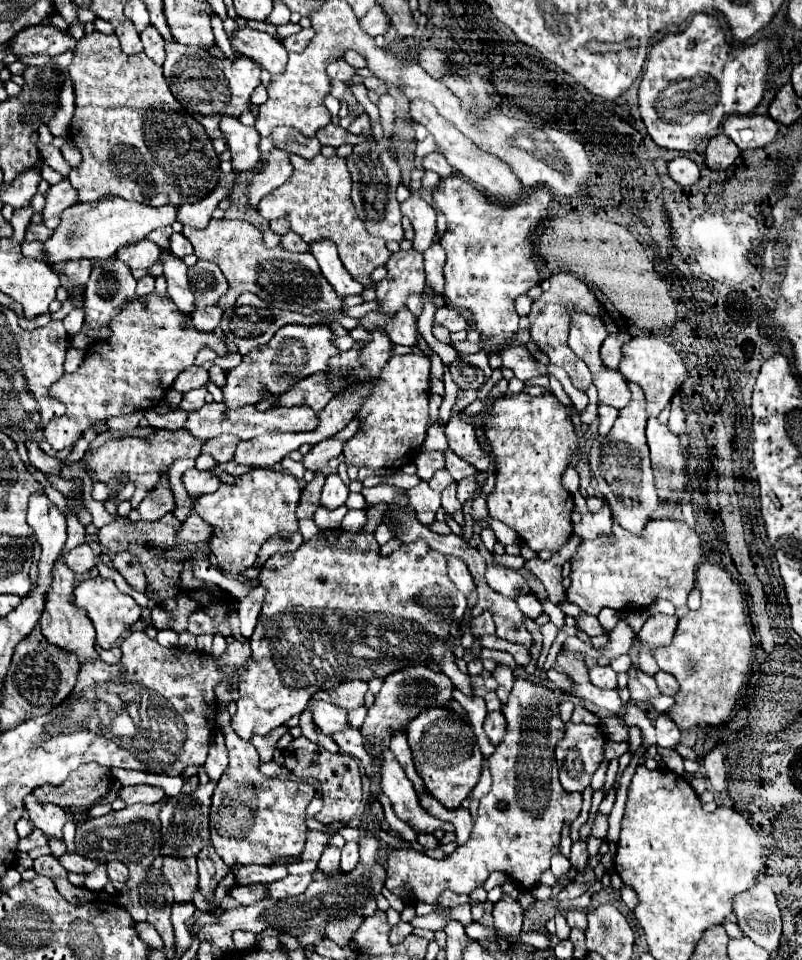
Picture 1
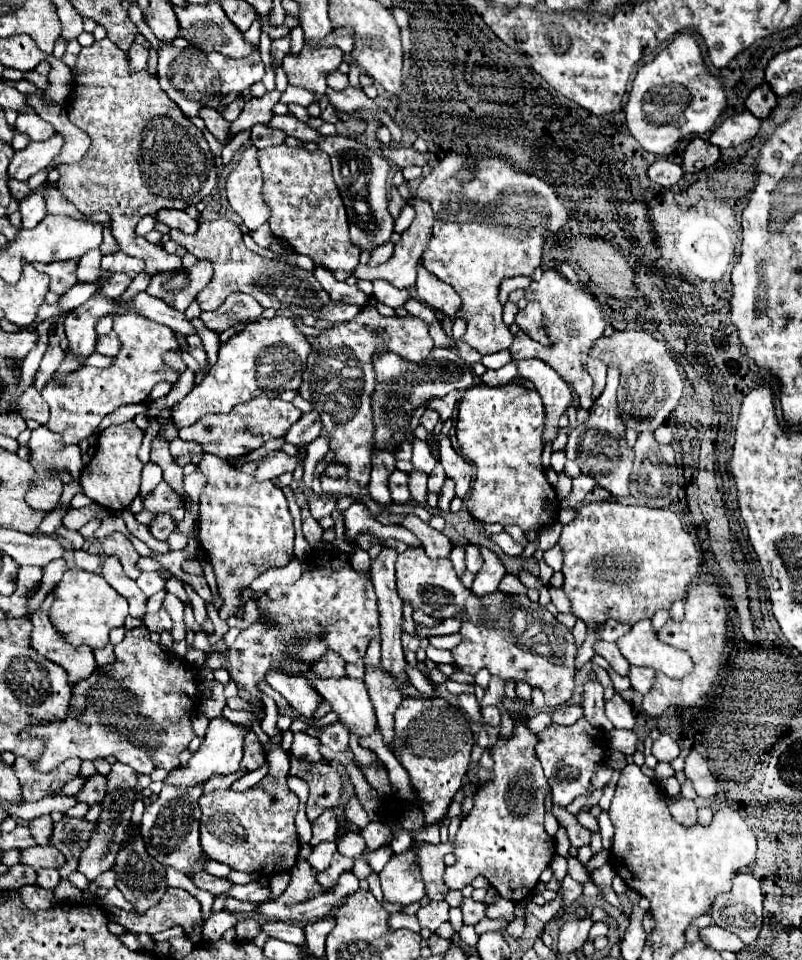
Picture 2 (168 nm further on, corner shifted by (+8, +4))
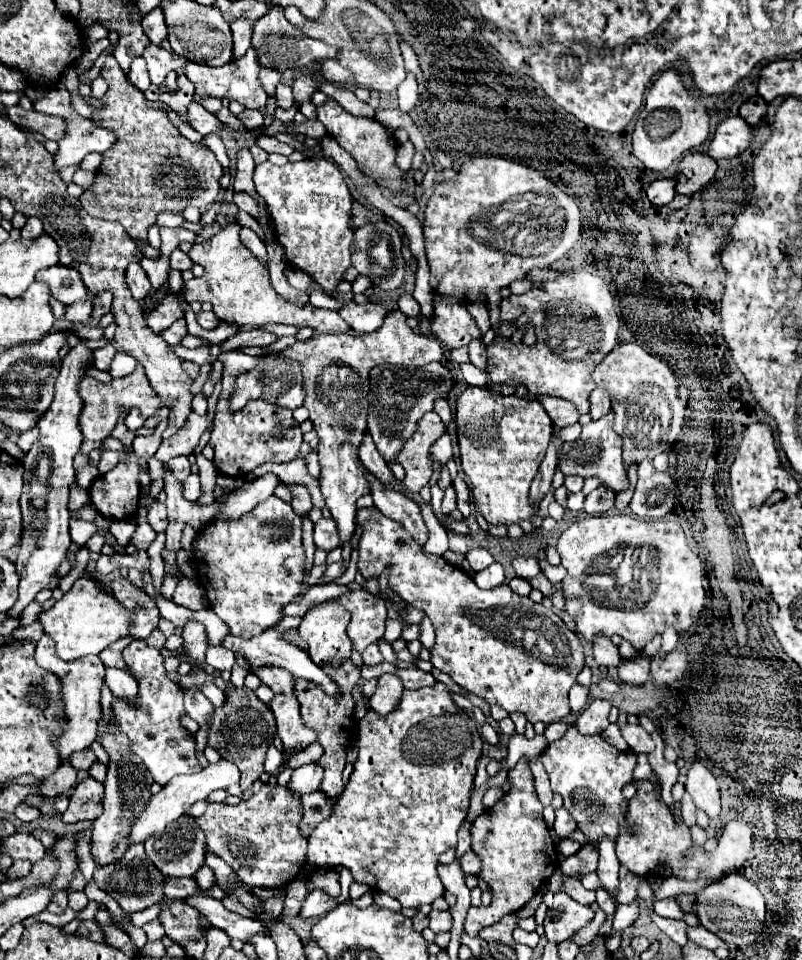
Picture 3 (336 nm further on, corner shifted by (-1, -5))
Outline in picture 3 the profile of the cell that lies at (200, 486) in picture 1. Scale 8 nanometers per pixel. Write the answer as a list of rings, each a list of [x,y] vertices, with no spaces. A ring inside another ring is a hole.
[[[152,502],[148,506],[146,518],[148,518],[148,524],[152,526],[154,532],[164,532],[166,530],[166,524],[168,524],[168,520],[166,520],[166,506],[162,502]]]

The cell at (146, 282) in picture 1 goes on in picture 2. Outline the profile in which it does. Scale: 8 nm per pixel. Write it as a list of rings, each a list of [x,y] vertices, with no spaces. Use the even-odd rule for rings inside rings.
[[[115,273],[103,287],[101,287],[101,291],[107,295],[107,297],[121,297],[125,291],[127,291],[127,287],[131,285],[131,277],[127,275],[125,277],[125,273]]]

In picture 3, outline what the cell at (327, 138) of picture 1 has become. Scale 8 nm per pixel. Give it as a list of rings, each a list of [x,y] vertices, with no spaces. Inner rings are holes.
[[[258,136],[258,138],[256,138],[256,144],[258,144],[262,150],[266,150],[268,154],[276,152],[276,154],[290,156],[290,154],[294,152],[294,150],[292,150],[288,144],[282,144],[282,142],[278,142],[274,136]]]

